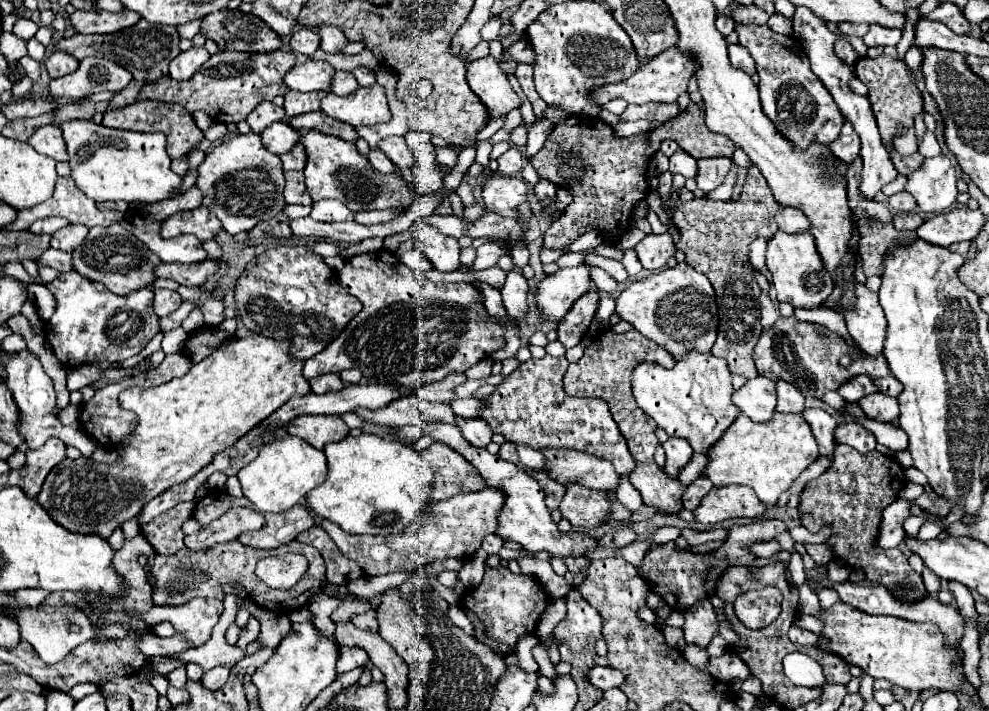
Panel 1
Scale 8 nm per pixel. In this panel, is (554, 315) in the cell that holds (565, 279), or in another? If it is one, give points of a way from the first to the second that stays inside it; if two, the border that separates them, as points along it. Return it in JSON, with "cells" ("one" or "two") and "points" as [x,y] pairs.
{"cells":"one","points":[[547,296]]}

